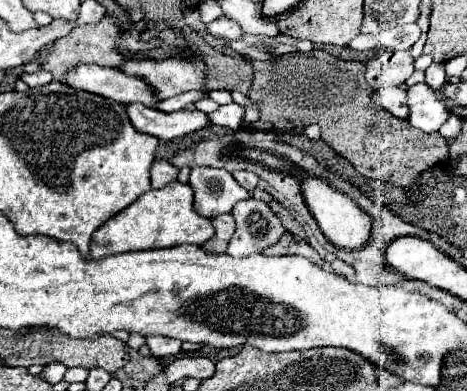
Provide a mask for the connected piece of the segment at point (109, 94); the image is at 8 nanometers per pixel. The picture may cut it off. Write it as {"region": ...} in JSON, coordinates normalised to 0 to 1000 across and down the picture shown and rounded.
{"region":[[[178,164],[156,174],[139,210],[165,230],[186,230],[238,256],[251,256],[259,266],[285,266],[302,261],[319,276],[332,276],[345,256],[332,251],[332,230],[315,220],[302,199],[289,199],[285,189],[263,189],[255,174],[221,174],[203,164]]]}

